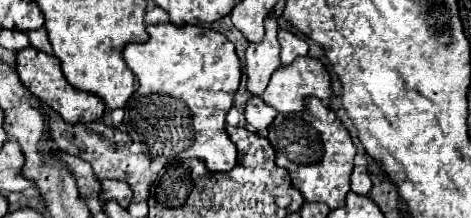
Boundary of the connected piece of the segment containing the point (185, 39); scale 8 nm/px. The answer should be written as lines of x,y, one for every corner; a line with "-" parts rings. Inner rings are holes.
171,22
147,26
149,40
143,44
127,44
123,58
135,74
139,86
125,104
127,134
143,144
143,154
151,160
185,160
199,158
211,172
229,172
235,166
235,144
225,132
225,116
233,104
233,94
239,88
241,64
235,46
227,36
203,26
175,26

